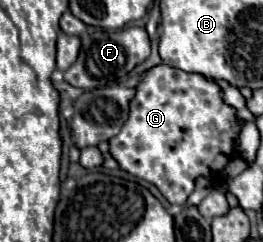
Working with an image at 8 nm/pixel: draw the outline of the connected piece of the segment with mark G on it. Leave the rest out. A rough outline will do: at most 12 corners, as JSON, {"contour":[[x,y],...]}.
{"contour":[[156,65],[110,139],[124,171],[184,203],[242,125],[216,83]]}

